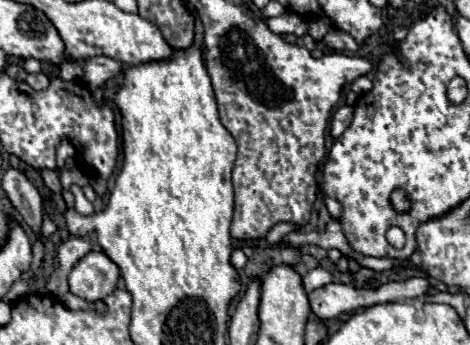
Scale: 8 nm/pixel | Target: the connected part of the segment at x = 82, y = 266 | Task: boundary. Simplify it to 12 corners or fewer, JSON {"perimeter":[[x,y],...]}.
{"perimeter":[[90,251],[68,275],[86,301],[108,297],[120,269],[104,251]]}

